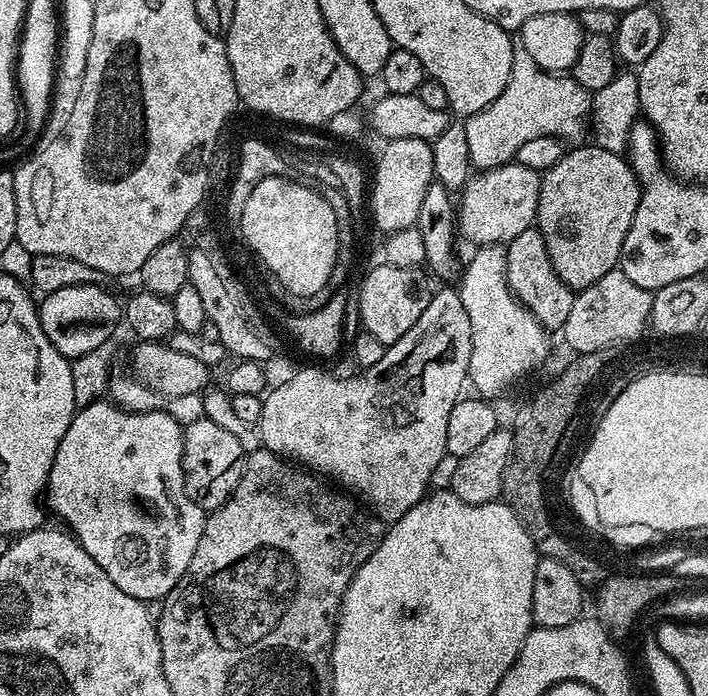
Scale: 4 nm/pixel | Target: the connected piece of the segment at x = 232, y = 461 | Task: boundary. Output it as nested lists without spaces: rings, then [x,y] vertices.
[[[205,418],[190,421],[184,428],[184,489],[186,494],[199,508],[203,508],[205,513],[221,508],[234,494],[238,486],[238,478],[242,478],[245,459],[246,453],[241,443],[229,431]]]

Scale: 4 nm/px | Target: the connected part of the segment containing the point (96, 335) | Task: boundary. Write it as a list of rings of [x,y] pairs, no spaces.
[[[100,284],[66,286],[47,293],[39,301],[38,311],[46,338],[50,338],[54,350],[67,356],[69,361],[91,357],[94,350],[113,339],[116,327],[122,324],[121,301],[116,301]]]

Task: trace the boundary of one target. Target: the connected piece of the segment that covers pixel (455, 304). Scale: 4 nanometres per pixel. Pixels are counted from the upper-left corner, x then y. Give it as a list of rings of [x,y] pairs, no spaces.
[[[452,286],[440,287],[444,288],[438,289],[433,294],[432,301],[427,301],[424,304],[422,318],[418,318],[418,322],[414,322],[414,326],[410,326],[410,330],[406,330],[406,334],[402,334],[402,338],[398,338],[398,342],[385,347],[382,359],[375,366],[357,371],[356,375],[350,378],[342,378],[333,374],[331,371],[328,371],[329,373],[323,372],[320,368],[300,368],[289,380],[282,381],[276,389],[273,387],[263,397],[262,418],[258,425],[261,445],[270,449],[275,456],[282,456],[289,462],[295,462],[297,465],[303,466],[305,469],[327,478],[333,485],[343,489],[345,493],[359,498],[371,509],[379,520],[383,520],[385,525],[388,526],[396,524],[398,518],[402,518],[402,514],[406,514],[406,510],[418,506],[421,500],[429,495],[430,487],[428,488],[428,483],[431,482],[432,475],[439,470],[440,463],[446,460],[446,438],[450,412],[454,409],[456,402],[461,399],[464,392],[462,391],[464,384],[466,388],[466,381],[468,380],[470,350],[472,349],[470,318],[466,315],[466,306],[462,306],[462,298],[459,291]]]

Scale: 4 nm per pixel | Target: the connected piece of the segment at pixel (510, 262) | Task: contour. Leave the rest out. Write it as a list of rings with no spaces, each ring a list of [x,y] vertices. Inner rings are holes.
[[[531,226],[518,234],[516,238],[506,244],[504,248],[506,258],[506,282],[510,290],[520,299],[520,304],[530,314],[534,314],[545,330],[563,329],[570,309],[574,306],[576,292],[554,270],[554,262],[550,262],[550,254],[546,254],[546,242],[542,238],[540,229]]]

